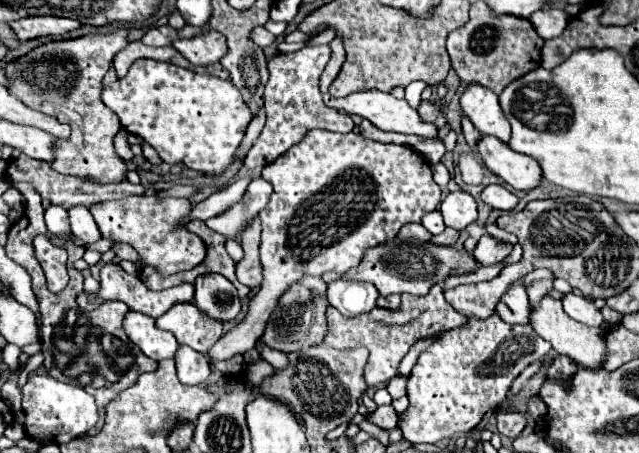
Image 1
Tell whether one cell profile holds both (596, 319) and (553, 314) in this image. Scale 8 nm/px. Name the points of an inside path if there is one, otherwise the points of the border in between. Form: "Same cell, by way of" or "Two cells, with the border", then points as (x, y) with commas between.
Two cells, with the border (561, 300), (563, 304), (563, 309), (572, 318), (575, 318), (576, 320), (579, 320), (580, 322), (583, 322), (584, 324), (593, 327), (600, 327)

